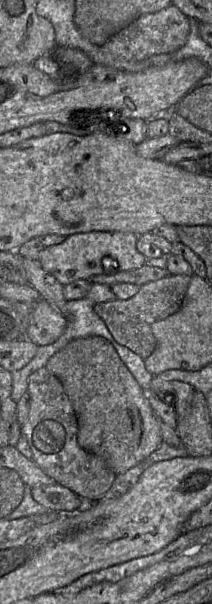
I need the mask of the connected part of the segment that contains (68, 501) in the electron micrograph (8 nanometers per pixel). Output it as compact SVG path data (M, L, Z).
M57 483L34 486L31 492L36 502L53 512L76 512L82 502L76 493Z

